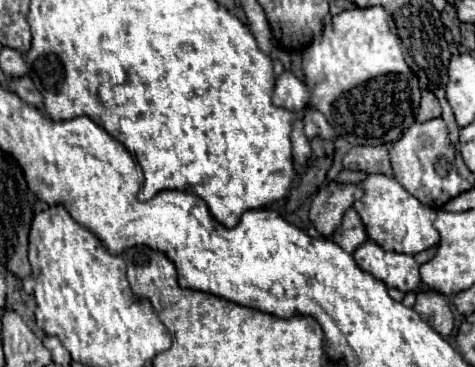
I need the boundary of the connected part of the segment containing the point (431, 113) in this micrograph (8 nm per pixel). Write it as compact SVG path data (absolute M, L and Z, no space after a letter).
M424 90L422 92L422 102L420 102L420 110L416 114L416 120L418 122L426 122L426 120L432 120L432 118L438 118L440 116L440 102L438 98L430 92L430 90Z

